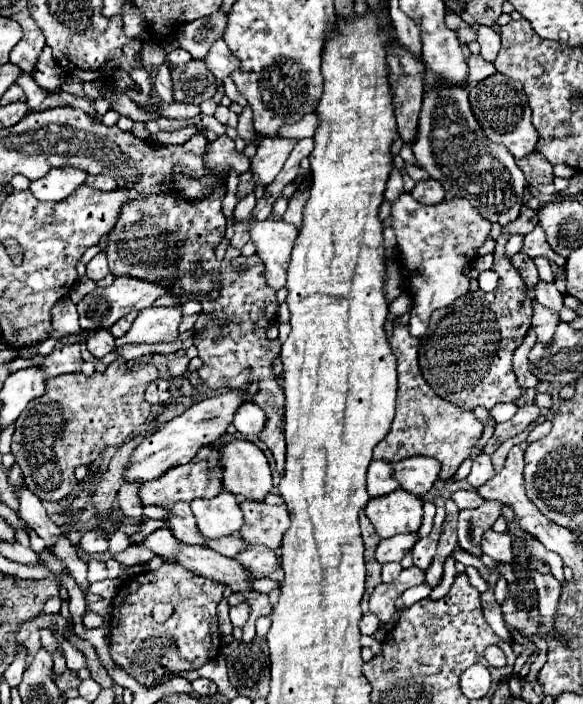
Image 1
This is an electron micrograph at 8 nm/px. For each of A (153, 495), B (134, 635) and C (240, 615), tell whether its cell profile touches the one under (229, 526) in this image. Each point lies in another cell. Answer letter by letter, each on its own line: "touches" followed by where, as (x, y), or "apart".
A: touches (206, 498)
B: apart
C: apart

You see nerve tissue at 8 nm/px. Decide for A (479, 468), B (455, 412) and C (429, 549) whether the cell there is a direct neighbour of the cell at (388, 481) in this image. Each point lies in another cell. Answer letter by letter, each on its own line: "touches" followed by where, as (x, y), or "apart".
A: apart
B: touches (383, 460)
C: apart

